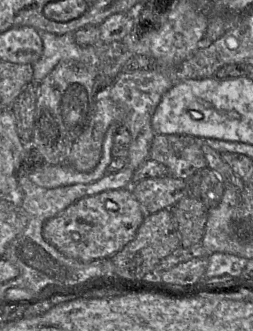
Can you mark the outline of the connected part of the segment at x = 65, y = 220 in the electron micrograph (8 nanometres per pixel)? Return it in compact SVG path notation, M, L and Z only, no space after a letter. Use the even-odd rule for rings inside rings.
M131 187L107 190L83 197L47 220L42 227L42 236L62 254L79 261L107 259L134 239L145 214Z

